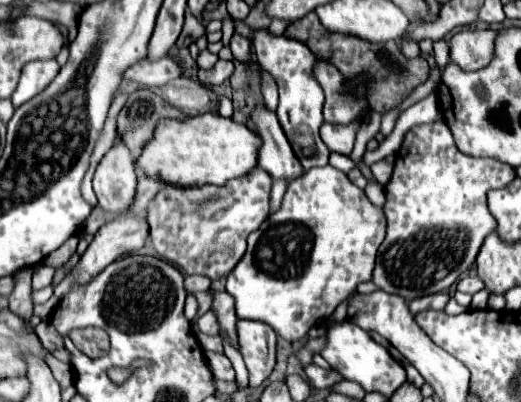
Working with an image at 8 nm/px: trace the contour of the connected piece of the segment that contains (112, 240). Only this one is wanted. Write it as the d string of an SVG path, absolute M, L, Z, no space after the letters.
M120 218L120 220L114 220L114 222L104 224L104 226L96 232L96 236L94 236L94 240L90 242L88 250L82 254L80 262L78 262L78 264L72 268L72 272L54 288L54 296L56 296L58 300L62 300L70 290L92 282L108 264L116 262L118 258L122 258L122 256L126 256L126 254L136 254L136 252L146 244L146 240L148 240L148 222L142 220L142 218Z

